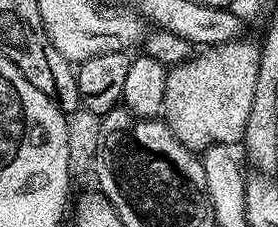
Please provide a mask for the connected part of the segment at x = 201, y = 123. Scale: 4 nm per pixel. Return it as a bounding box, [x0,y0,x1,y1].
[160,41,261,152]

